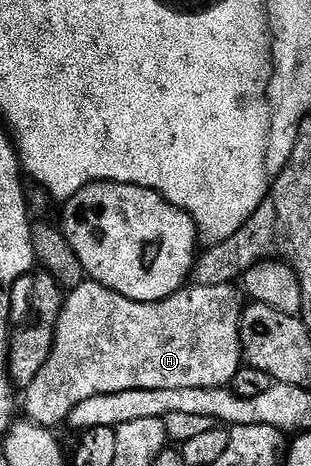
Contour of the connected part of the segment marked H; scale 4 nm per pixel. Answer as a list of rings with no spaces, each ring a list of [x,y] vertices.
[[[85,279],[84,283],[71,289],[64,297],[64,309],[58,318],[56,327],[56,337],[50,358],[46,366],[42,366],[42,371],[38,373],[38,378],[30,382],[30,386],[23,393],[22,412],[27,419],[34,424],[52,430],[57,426],[63,425],[67,421],[70,410],[78,406],[80,402],[86,402],[88,398],[94,398],[100,394],[118,394],[126,390],[187,390],[194,388],[222,388],[231,385],[234,374],[242,366],[242,353],[240,350],[240,314],[242,311],[242,296],[233,285],[226,286],[185,286],[180,291],[174,293],[170,298],[159,300],[158,302],[134,302],[106,286],[102,286],[96,280]]]

